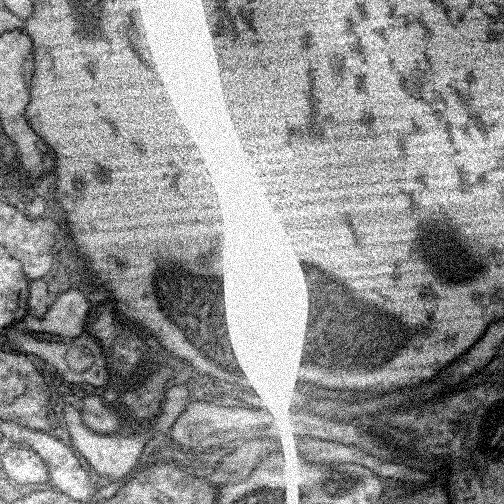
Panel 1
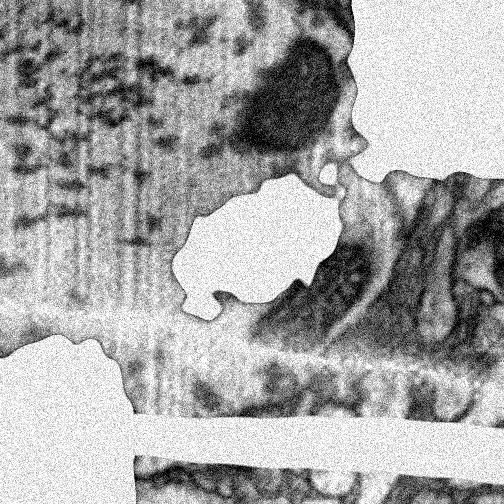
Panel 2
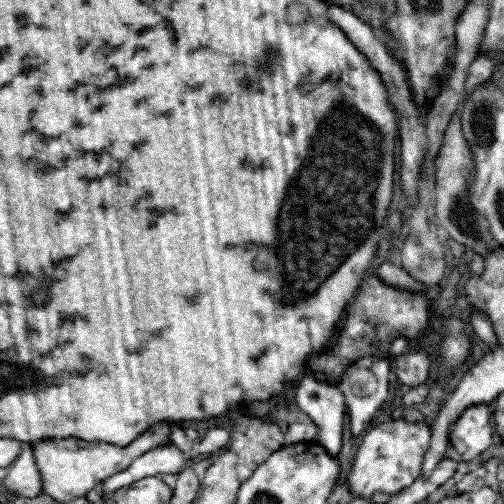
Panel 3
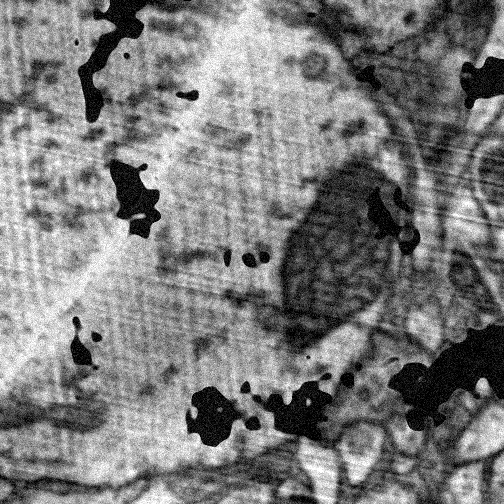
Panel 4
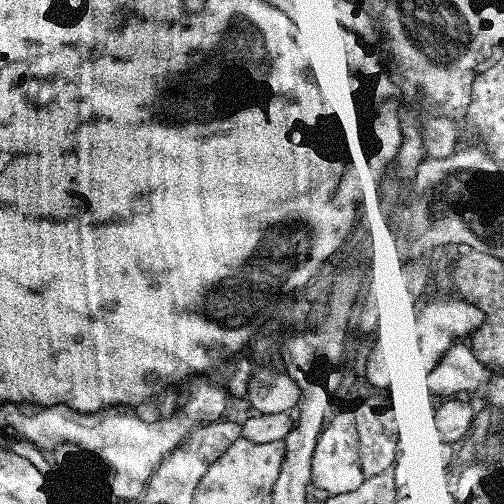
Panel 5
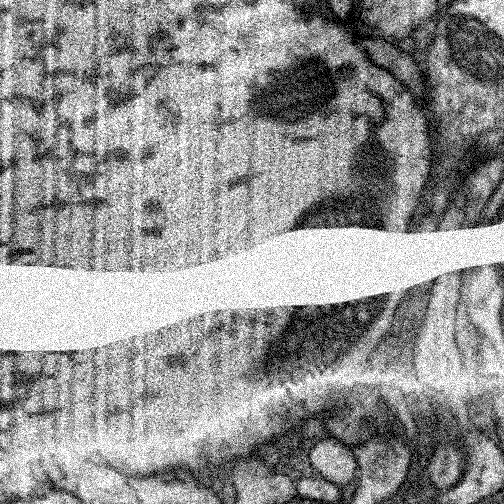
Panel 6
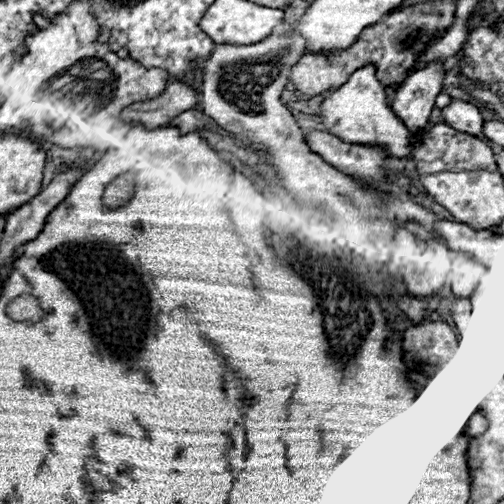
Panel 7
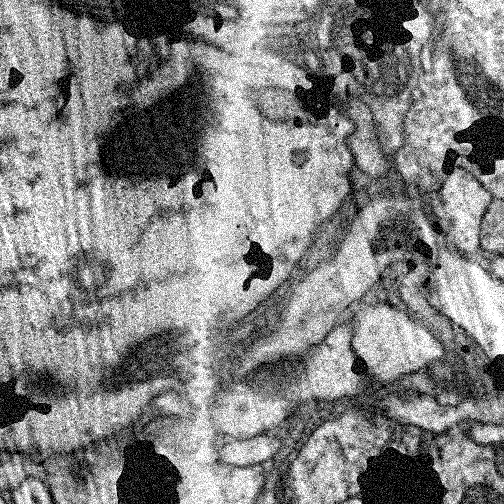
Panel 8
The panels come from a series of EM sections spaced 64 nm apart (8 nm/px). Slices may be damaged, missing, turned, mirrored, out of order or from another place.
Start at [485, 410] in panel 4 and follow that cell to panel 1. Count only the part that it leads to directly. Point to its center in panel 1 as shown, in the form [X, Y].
[65, 473]

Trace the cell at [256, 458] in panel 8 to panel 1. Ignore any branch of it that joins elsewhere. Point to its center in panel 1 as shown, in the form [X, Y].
[37, 290]

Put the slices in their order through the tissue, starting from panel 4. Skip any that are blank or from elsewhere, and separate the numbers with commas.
4, 3, 1, 6, 2, 5, 7, 8

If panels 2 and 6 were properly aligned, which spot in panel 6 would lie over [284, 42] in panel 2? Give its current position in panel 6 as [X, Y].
[282, 51]

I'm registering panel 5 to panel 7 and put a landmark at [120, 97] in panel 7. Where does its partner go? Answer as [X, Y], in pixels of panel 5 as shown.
[432, 75]

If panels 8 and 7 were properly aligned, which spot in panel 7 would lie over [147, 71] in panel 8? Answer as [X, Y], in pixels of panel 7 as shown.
[45, 310]

